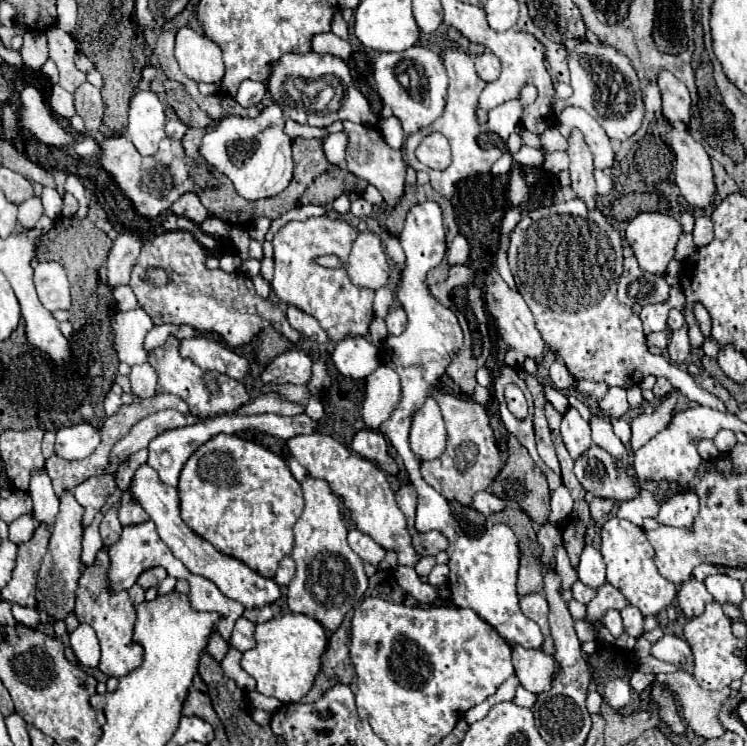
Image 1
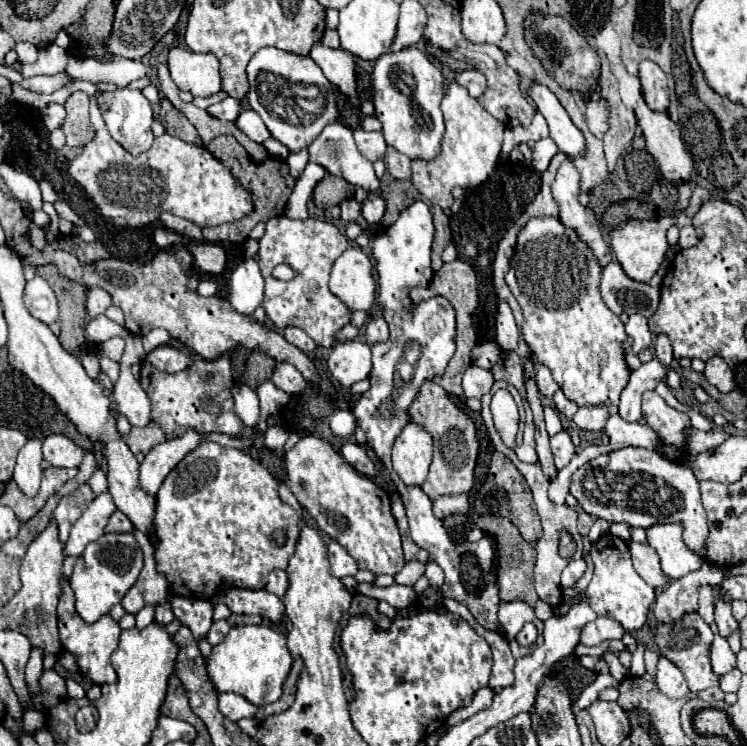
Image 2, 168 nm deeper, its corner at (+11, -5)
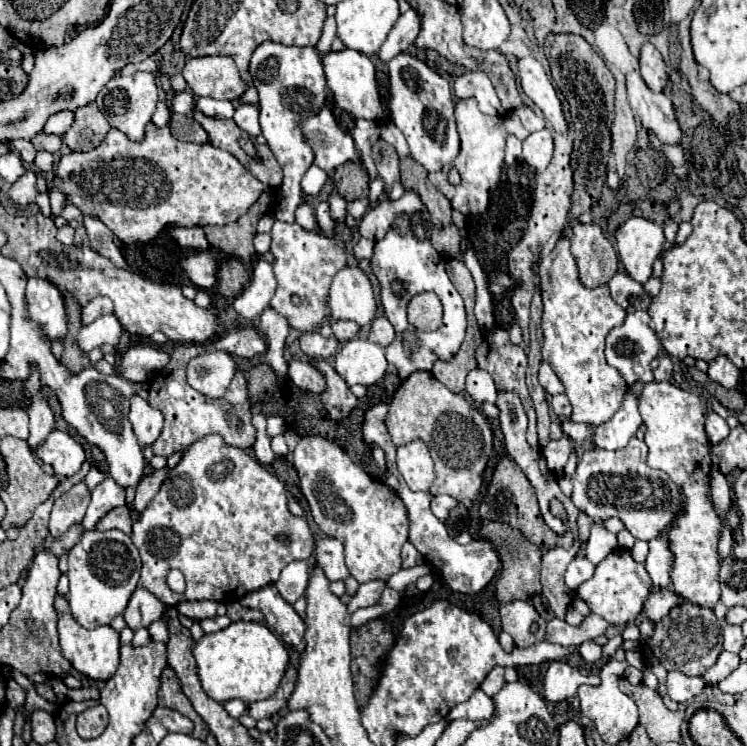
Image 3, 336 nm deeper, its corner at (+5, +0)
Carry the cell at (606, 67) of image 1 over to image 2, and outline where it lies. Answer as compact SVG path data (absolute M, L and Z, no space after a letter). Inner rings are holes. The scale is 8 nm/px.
M598 88L596 94L590 102L586 102L586 120L588 128L596 138L602 138L604 132L608 130L608 102L598 100Z

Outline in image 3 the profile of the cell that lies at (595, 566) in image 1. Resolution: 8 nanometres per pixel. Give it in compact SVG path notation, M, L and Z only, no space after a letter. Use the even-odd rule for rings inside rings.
M582 555L574 557L566 569L566 585L572 591L576 591L584 581L588 581L594 575L594 569L596 567L586 557L582 557Z

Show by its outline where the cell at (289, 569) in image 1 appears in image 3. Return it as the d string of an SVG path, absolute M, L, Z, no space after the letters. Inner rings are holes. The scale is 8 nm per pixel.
M292 561L282 569L280 579L276 581L276 587L288 603L294 603L298 597L304 595L304 589L308 583L308 573L310 573L308 561Z

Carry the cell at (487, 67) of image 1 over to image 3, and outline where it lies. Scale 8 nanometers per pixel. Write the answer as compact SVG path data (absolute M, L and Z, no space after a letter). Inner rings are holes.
M466 71L464 75L456 77L454 95L458 99L474 97L478 101L478 107L482 113L504 115L502 105L500 105L496 91L492 87L492 81L488 79L488 75L484 71Z

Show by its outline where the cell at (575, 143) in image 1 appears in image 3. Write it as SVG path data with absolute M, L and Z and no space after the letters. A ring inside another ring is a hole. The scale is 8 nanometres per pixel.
M574 221L568 237L572 243L572 255L578 259L582 283L586 283L586 287L608 283L618 271L618 257L602 229L596 223Z

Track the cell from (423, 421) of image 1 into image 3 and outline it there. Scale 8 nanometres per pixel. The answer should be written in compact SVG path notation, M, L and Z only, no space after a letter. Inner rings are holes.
M422 439L398 447L398 471L412 491L428 491L434 481L434 463Z

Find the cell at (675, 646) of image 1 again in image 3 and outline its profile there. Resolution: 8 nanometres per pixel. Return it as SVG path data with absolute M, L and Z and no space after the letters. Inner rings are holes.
M670 671L668 679L666 679L666 687L668 687L668 695L672 701L676 703L686 703L690 699L694 699L696 695L702 693L704 689L704 681L702 677L688 677L682 671Z

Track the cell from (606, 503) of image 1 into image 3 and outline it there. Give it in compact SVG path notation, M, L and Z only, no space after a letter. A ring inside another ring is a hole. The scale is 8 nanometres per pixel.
M580 513L580 517L578 517L578 529L580 529L580 539L582 539L582 541L588 539L592 525L594 525L594 521L592 521L586 513Z

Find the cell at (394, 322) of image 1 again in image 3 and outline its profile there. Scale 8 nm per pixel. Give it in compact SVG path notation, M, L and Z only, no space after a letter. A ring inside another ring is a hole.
M378 317L372 321L372 329L370 329L370 337L372 343L378 343L382 347L390 345L394 341L394 327L390 325L390 321L386 317Z

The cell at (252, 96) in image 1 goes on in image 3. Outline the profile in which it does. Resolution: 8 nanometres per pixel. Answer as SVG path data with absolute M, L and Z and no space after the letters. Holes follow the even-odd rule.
M198 97L196 99L196 107L208 115L208 117L216 117L216 119L232 119L234 115L234 103L226 101L226 99L212 99L212 97Z

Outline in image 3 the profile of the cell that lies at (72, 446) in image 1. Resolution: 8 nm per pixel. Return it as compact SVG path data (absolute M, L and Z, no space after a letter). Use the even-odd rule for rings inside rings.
M54 429L48 435L42 447L38 447L36 457L44 463L50 463L54 467L54 473L62 477L70 477L78 473L82 463L86 461L86 453L82 445L70 433L58 429Z

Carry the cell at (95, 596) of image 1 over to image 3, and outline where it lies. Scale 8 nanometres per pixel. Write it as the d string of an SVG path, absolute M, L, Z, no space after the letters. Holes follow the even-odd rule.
M58 595L54 603L58 611L58 633L60 633L60 647L62 655L72 663L72 667L96 681L106 681L114 675L118 663L120 663L120 633L112 629L110 625L100 625L96 629L84 629L70 613L70 605L66 597Z

